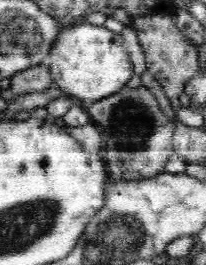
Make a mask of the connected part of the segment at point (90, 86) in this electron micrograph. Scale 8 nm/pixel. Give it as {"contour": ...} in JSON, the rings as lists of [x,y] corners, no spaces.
{"contour":[[[83,21],[61,30],[45,63],[52,80],[64,95],[69,94],[77,101],[98,101],[117,94],[132,78],[133,64],[125,46],[122,34]]]}

